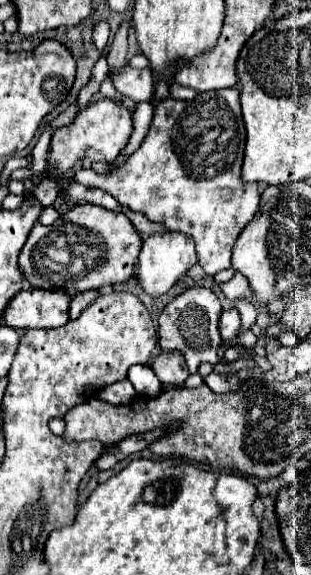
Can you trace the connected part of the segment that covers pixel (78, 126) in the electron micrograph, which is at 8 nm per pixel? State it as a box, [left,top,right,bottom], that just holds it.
[48,100,132,214]

